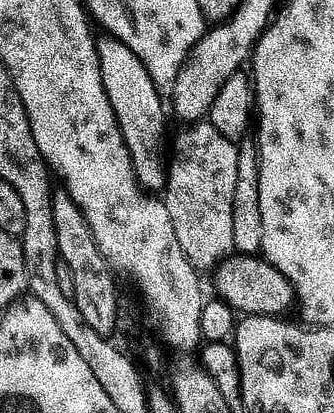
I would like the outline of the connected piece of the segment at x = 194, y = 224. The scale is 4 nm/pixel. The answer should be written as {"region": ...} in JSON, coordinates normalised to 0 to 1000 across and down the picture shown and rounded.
{"region":[[[620,291],[548,312],[524,339],[524,373],[506,383],[488,487],[548,615],[602,663],[635,661],[704,605],[698,487],[716,354],[662,329]]]}

